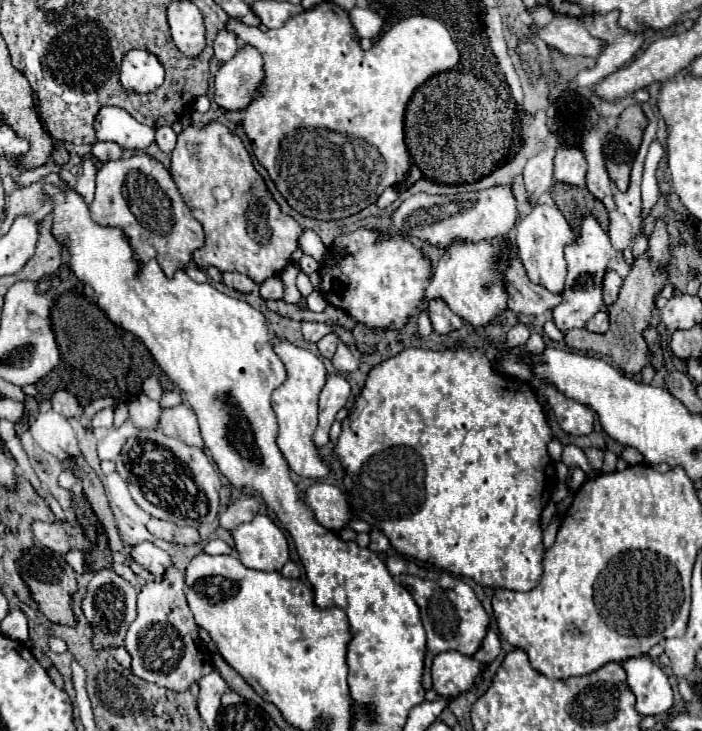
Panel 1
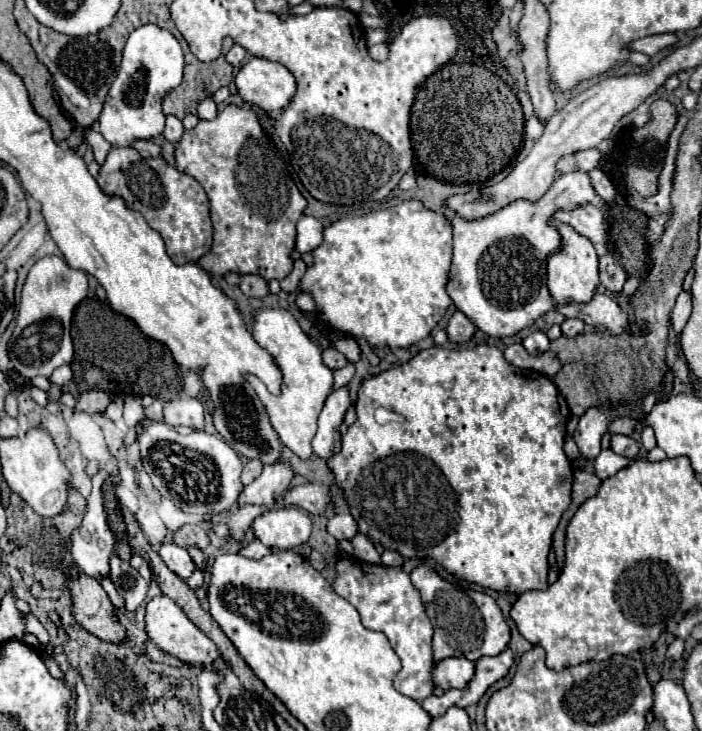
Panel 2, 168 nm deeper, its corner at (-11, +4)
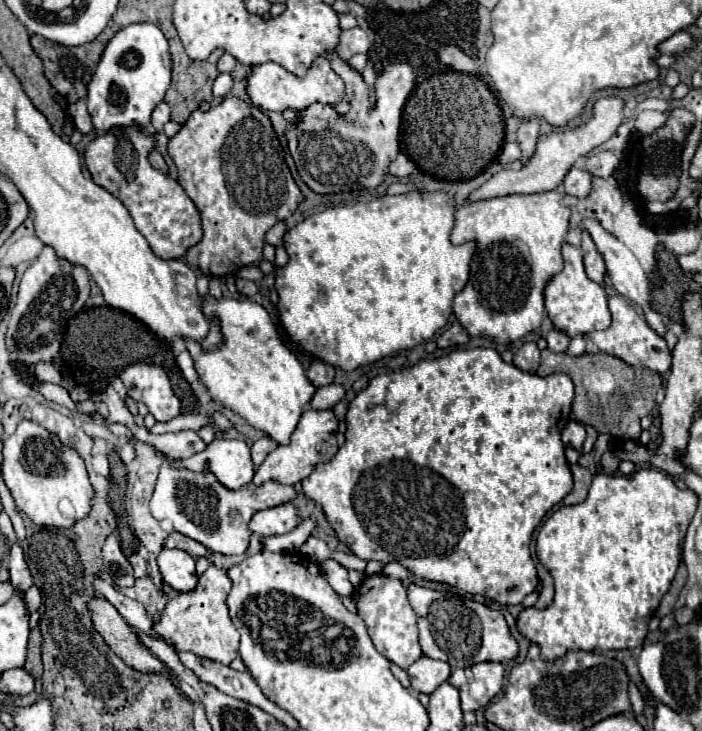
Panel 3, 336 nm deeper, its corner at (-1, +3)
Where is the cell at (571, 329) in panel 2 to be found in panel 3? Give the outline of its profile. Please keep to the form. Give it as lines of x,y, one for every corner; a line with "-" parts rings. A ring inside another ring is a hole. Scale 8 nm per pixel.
559,329
549,331
545,339
547,339
549,351
553,351
553,353
563,353
563,351
567,351
567,345
569,345
569,341
571,341
571,339
569,339
565,333
561,333

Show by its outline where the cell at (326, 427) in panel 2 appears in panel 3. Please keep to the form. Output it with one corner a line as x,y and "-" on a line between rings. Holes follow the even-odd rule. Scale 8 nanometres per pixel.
307,409
301,419
297,429
291,435
291,443
289,445
279,445
275,451
271,451
267,455
267,459
261,463
261,467
257,469
253,483
261,485
269,479
275,479
283,485
295,485
299,481
303,481
315,465
319,463
327,463
329,459
335,457
337,453
337,441
335,441
335,433
337,433
337,417
333,415
333,411
315,411
315,409

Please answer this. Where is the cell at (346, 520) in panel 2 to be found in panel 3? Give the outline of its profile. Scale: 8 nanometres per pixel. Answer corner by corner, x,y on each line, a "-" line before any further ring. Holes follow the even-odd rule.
303,519
293,531
277,537
267,537
263,545
267,551
273,551
273,553
297,553
299,547
309,539
313,529
315,529
315,521

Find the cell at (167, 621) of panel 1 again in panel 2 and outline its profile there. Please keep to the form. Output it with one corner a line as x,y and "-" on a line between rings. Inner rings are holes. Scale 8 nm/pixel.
165,594
155,596
153,600
147,602
147,614
145,614
145,634
149,640
169,656
179,658
185,664
197,666
197,668
209,668
217,658
217,646
183,614
183,610

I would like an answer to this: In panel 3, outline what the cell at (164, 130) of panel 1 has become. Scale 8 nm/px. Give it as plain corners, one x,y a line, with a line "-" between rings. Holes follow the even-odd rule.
161,101
155,111
153,111
153,127
155,127
155,133
161,133
163,131
163,125
169,121
169,105
165,101

